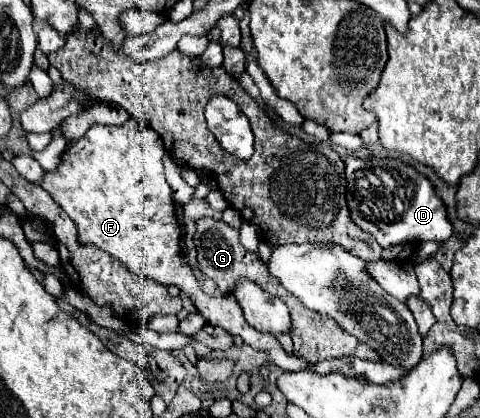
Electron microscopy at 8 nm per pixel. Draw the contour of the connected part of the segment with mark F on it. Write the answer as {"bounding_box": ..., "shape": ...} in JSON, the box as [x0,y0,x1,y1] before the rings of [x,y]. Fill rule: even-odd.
{"bounding_box":[37,117,313,371],"shape":[[[133,117],[123,125],[91,125],[83,137],[67,143],[59,167],[55,171],[45,171],[37,185],[43,187],[73,219],[81,243],[107,251],[137,275],[155,279],[161,285],[179,287],[189,295],[207,323],[223,327],[231,335],[239,335],[247,345],[265,351],[283,371],[311,367],[313,363],[289,355],[275,337],[253,331],[253,327],[245,323],[243,311],[233,295],[209,297],[199,289],[179,245],[183,233],[175,213],[173,191],[165,181],[163,155],[165,147],[161,137],[153,129],[139,131],[137,119]]]}

